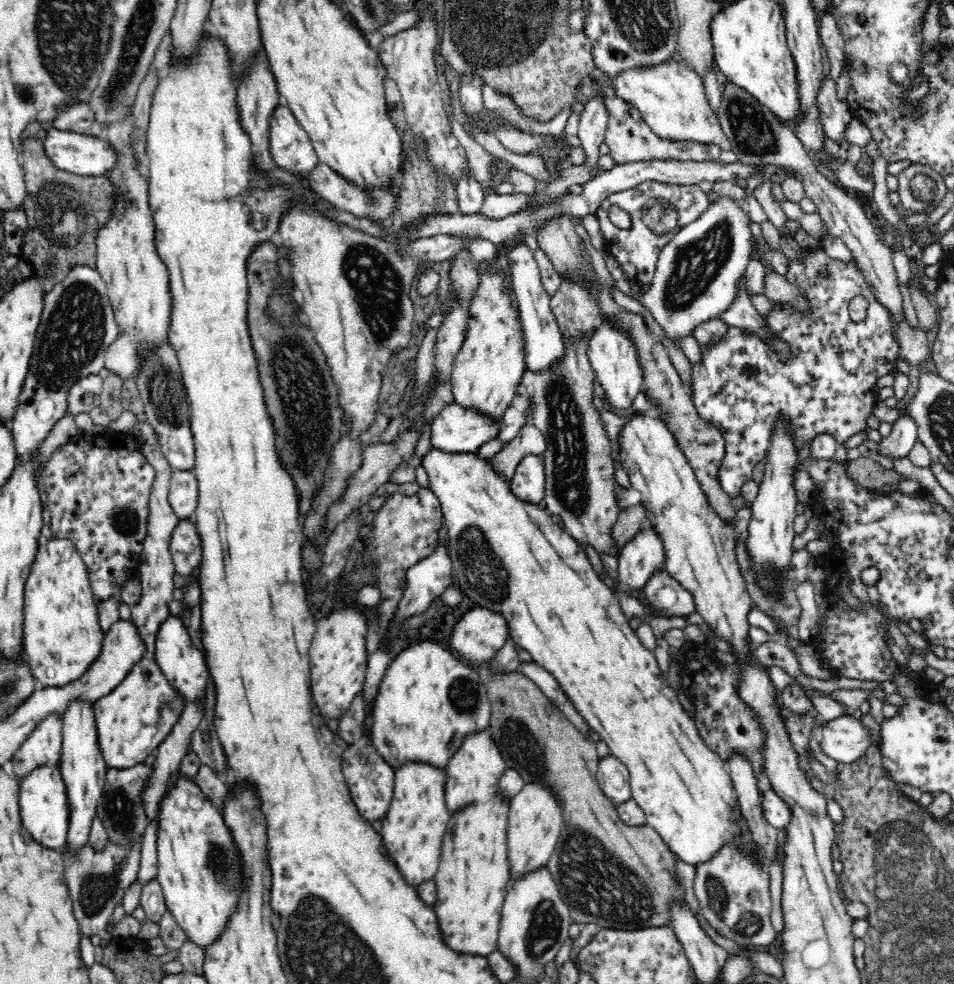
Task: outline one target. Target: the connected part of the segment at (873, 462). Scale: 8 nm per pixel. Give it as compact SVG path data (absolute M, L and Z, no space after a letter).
M864 452L860 458L848 462L848 473L854 481L866 489L879 489L884 484L907 481L909 478L898 473L890 463L875 455Z

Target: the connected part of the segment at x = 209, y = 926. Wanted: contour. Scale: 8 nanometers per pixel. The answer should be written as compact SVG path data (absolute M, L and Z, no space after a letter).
M180 773L174 786L170 786L160 800L158 826L156 826L156 854L158 854L157 879L164 891L167 908L172 911L182 929L188 933L196 945L204 948L211 943L217 933L223 928L228 915L232 912L237 899L237 885L240 885L240 875L237 874L237 856L233 850L231 834L223 823L221 809L208 799L194 781Z

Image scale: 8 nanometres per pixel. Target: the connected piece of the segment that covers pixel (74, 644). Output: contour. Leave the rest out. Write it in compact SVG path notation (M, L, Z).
M53 537L46 542L40 540L33 559L24 586L24 662L28 664L31 677L39 688L61 687L80 678L80 675L94 664L102 652L104 632L101 631L98 622L96 605L90 591L88 571L73 540L67 537Z

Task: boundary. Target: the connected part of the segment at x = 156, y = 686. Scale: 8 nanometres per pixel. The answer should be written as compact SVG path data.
M144 655L136 661L111 691L95 700L100 749L108 767L128 768L144 763L145 758L154 753L158 745L171 733L173 726L180 720L186 703L186 697L164 676L155 659Z

